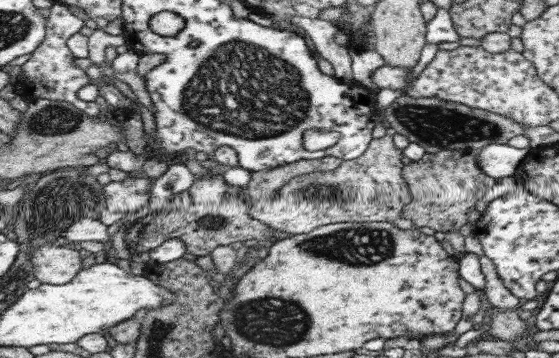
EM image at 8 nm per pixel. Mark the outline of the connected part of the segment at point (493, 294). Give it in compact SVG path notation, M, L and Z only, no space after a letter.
M484 254L478 256L479 266L484 276L483 292L490 306L499 309L517 309L522 302L512 295L504 285L494 269L493 263Z

